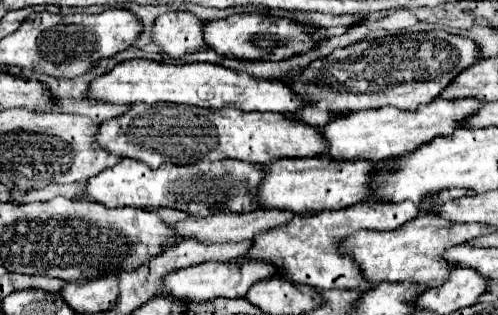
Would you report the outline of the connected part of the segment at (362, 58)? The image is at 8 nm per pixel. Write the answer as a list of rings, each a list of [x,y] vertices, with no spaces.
[[[446,31],[404,33],[380,37],[376,41],[360,41],[346,49],[336,49],[328,59],[308,65],[298,79],[290,81],[292,89],[306,99],[306,107],[292,113],[292,119],[310,125],[328,125],[340,111],[362,111],[394,105],[398,109],[418,109],[434,101],[446,85],[464,69],[478,61],[476,45],[466,37]]]

